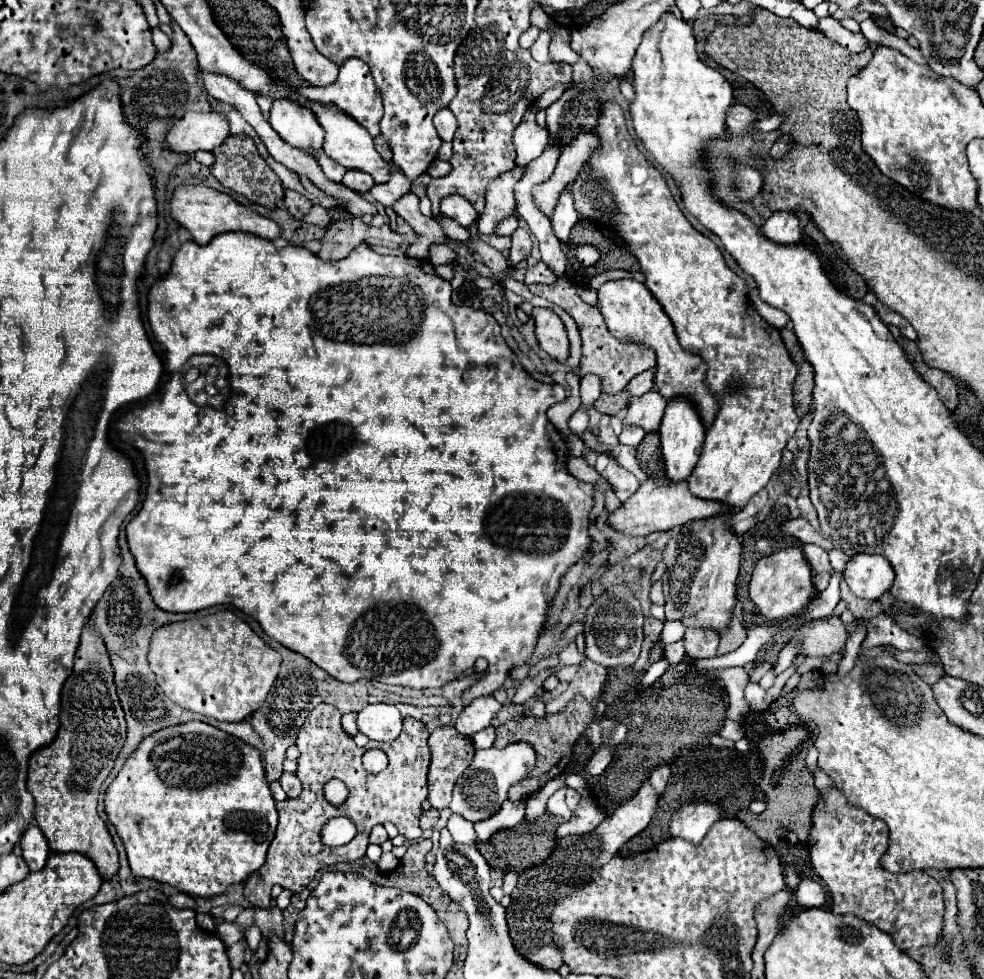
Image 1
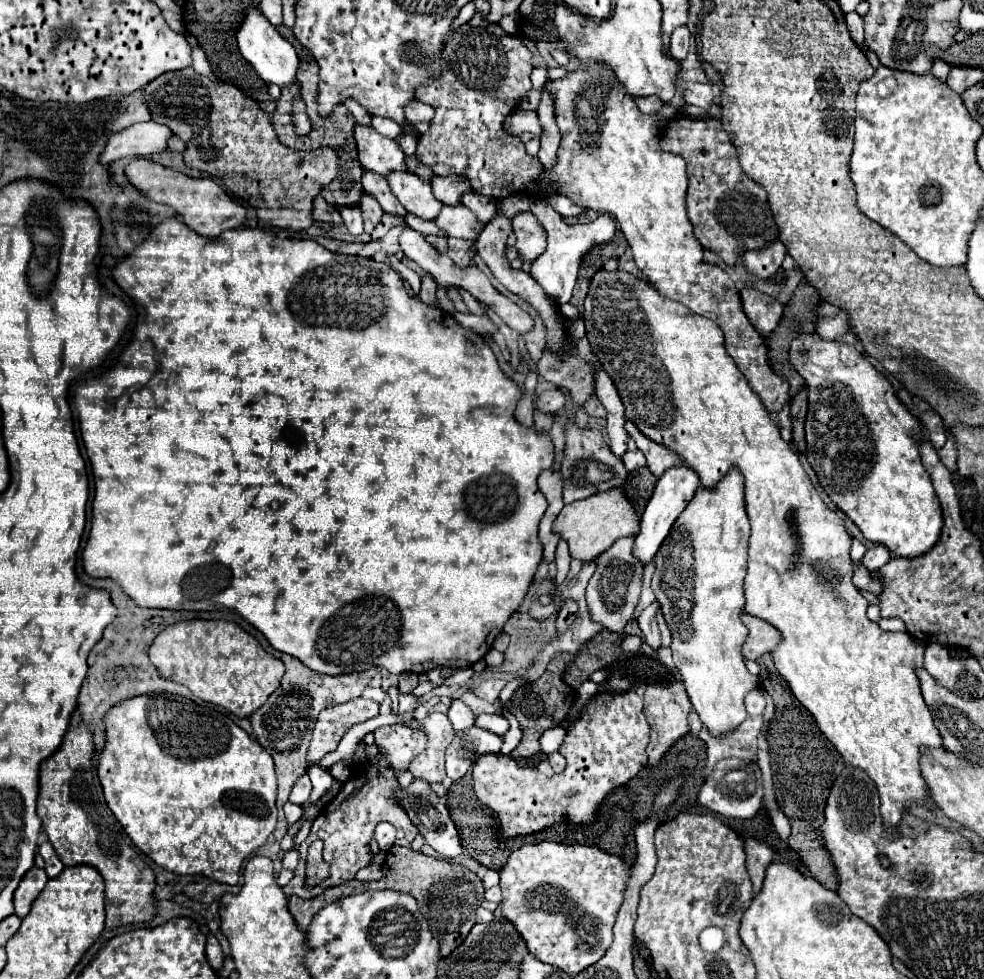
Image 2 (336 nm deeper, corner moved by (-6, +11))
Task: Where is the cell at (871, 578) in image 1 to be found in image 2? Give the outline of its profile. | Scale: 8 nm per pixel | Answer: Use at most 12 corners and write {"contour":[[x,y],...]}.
{"contour":[[884,545],[866,551],[862,563],[868,571],[886,565],[890,551]]}

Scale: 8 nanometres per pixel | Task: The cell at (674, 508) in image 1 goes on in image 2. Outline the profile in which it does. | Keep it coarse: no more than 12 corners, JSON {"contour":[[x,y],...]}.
{"contour":[[618,487],[564,505],[554,531],[594,561],[636,537],[636,501]]}

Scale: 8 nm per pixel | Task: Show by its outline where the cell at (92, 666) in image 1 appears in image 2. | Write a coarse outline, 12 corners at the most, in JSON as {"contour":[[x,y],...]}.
{"contour":[[80,719],[40,765],[38,817],[66,867],[106,881],[106,927],[150,921],[154,873],[96,791]]}

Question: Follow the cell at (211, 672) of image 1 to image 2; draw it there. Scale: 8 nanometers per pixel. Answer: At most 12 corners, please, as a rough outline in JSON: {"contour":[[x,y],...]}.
{"contour":[[222,619],[168,625],[150,647],[164,679],[238,717],[284,663]]}

